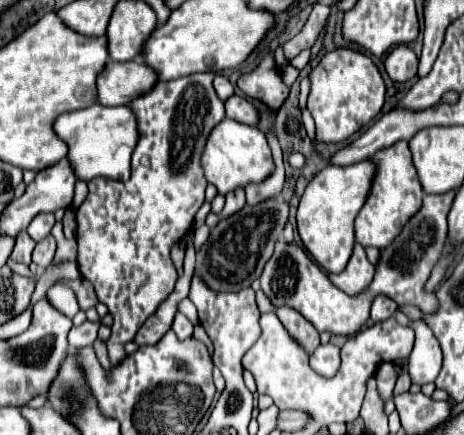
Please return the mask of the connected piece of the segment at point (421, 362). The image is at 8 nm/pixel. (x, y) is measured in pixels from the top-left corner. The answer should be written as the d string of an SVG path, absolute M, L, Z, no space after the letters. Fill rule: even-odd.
M401 311L395 313L395 319L415 329L415 347L409 355L409 365L407 365L411 381L417 385L433 383L441 371L441 347L437 337L431 333L431 329L425 323L413 323Z

